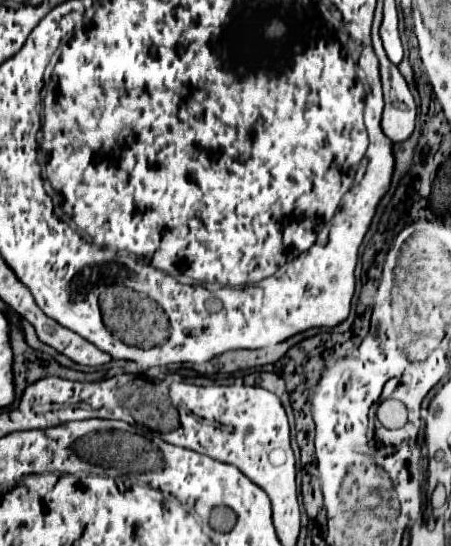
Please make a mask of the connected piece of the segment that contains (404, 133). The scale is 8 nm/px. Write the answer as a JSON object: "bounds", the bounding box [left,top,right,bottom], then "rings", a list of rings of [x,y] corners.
{"bounds":[373,31,415,143],"rings":[[[373,31],[373,47],[379,59],[379,71],[381,71],[381,83],[383,83],[383,97],[385,97],[385,111],[383,111],[383,133],[399,143],[411,137],[415,129],[415,101],[407,87],[407,81],[399,73],[399,69],[387,59],[379,33]]]}

